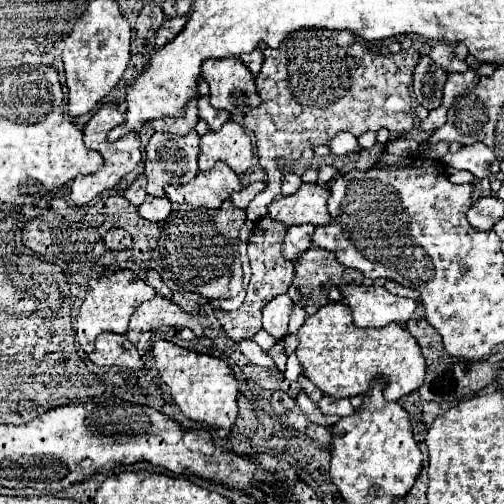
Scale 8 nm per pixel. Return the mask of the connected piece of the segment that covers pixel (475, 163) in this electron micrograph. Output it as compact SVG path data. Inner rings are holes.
M486 144L464 146L454 154L448 152L444 156L444 162L456 170L468 170L470 174L474 174L474 178L480 178L480 180L490 178L500 170L496 156Z

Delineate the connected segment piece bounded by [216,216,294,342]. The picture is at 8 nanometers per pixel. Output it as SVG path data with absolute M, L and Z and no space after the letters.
M264 216L262 220L258 220L252 236L248 240L248 260L250 260L250 266L252 266L252 278L250 278L250 284L248 284L248 290L246 290L246 298L244 298L242 306L234 312L216 310L218 322L222 324L228 338L232 338L234 342L250 340L262 328L262 310L264 310L264 306L272 298L284 294L288 290L288 286L292 284L292 280L294 280L294 264L280 254L284 232L286 232L286 228L281 223L277 223L276 220L272 220L270 216Z

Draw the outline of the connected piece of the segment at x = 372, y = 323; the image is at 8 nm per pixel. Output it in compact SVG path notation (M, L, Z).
M344 284L340 292L344 304L352 310L354 324L360 328L384 328L392 322L404 326L416 308L412 298L394 296L386 288Z

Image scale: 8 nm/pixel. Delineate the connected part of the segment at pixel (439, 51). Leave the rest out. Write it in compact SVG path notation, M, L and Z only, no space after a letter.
M438 42L432 52L430 52L430 58L440 64L440 68L444 68L446 72L466 72L470 66L466 60L460 60L456 58L454 54L454 44L448 44L448 42Z

